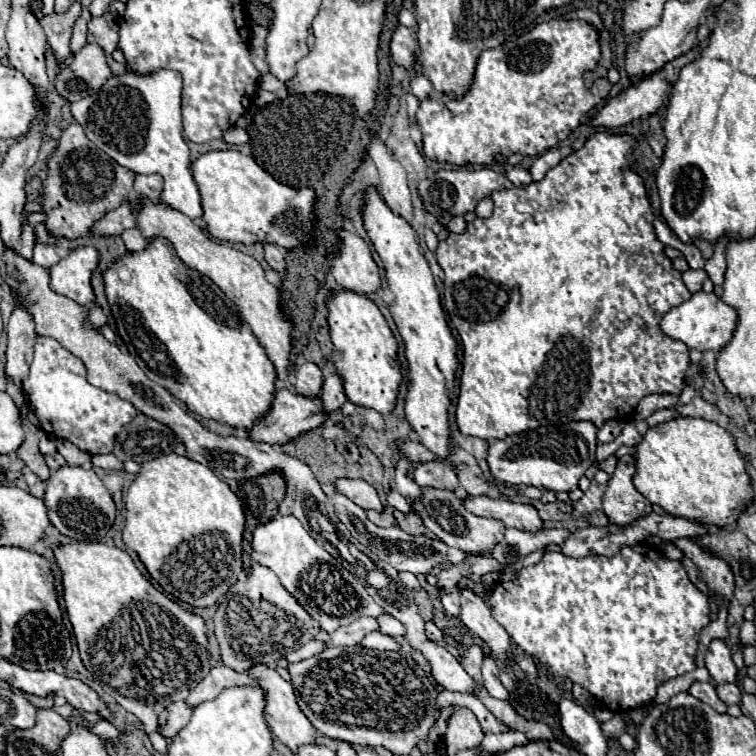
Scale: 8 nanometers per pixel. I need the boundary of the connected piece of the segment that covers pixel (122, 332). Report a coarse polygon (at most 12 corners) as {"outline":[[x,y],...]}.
{"outline":[[164,237],[104,273],[142,371],[248,429],[276,369]]}

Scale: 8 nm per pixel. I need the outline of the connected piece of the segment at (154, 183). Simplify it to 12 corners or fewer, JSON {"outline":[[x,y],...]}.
{"outline":[[136,175],[134,191],[148,201],[162,197],[160,175]]}

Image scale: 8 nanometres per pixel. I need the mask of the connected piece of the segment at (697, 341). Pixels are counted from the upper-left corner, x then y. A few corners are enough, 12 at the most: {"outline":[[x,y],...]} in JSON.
{"outline":[[698,291],[660,329],[690,349],[720,351],[736,311]]}

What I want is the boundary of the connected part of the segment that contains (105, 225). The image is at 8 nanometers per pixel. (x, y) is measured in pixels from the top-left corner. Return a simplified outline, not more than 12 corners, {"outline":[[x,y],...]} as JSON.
{"outline":[[128,203],[94,225],[96,237],[114,237],[136,227]]}

